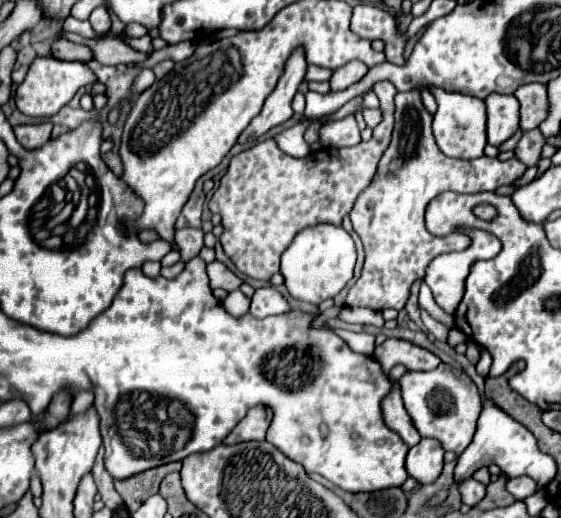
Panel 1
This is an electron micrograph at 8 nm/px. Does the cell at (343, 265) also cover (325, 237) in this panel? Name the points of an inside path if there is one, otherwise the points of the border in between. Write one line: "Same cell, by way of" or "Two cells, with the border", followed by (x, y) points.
Same cell, by way of (344, 260)

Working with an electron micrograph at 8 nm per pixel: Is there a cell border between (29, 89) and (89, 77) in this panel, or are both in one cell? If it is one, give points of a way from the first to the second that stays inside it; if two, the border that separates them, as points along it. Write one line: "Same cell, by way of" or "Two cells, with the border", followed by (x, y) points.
Same cell, by way of (59, 88)

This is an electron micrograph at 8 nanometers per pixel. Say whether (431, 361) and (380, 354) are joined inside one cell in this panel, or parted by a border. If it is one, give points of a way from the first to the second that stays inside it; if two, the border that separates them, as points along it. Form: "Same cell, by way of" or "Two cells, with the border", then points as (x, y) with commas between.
Same cell, by way of (414, 353)

